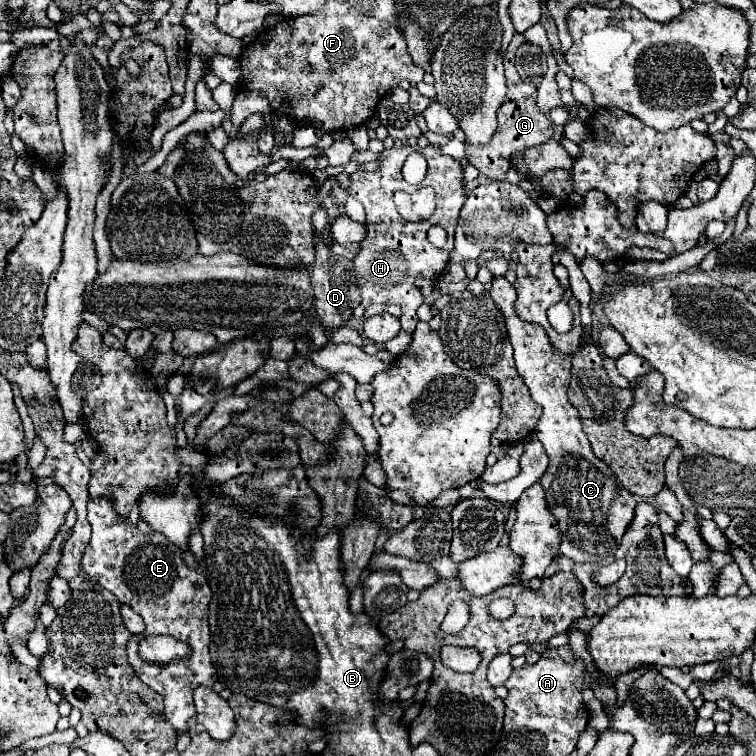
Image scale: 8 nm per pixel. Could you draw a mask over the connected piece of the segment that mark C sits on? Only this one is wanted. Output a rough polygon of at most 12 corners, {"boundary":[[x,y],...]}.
{"boundary":[[503,276],[489,296],[543,406],[541,484],[573,562],[613,556],[637,500],[595,458],[567,400],[571,356],[525,322]]}

